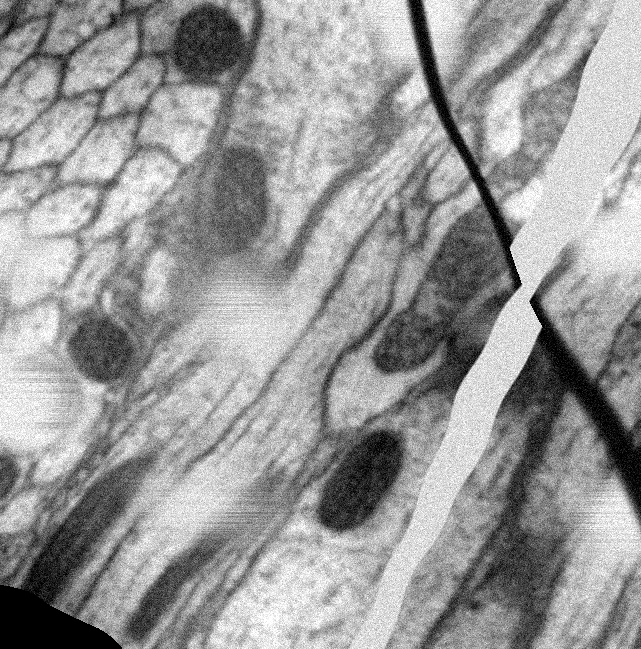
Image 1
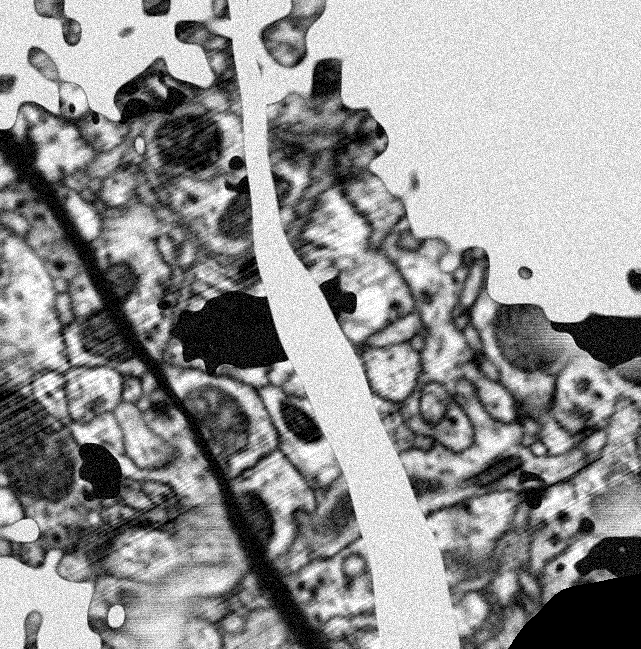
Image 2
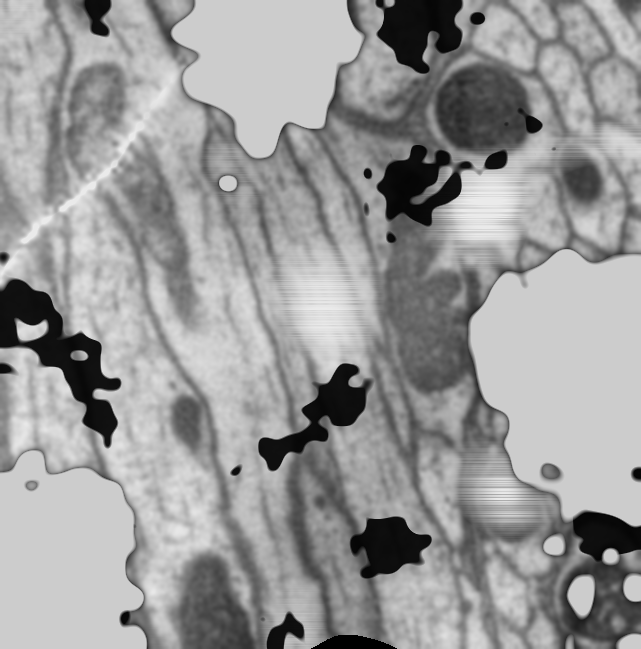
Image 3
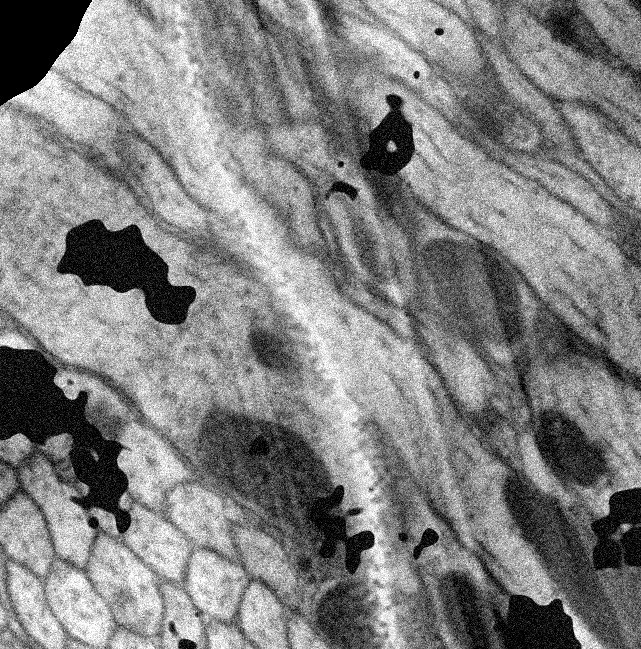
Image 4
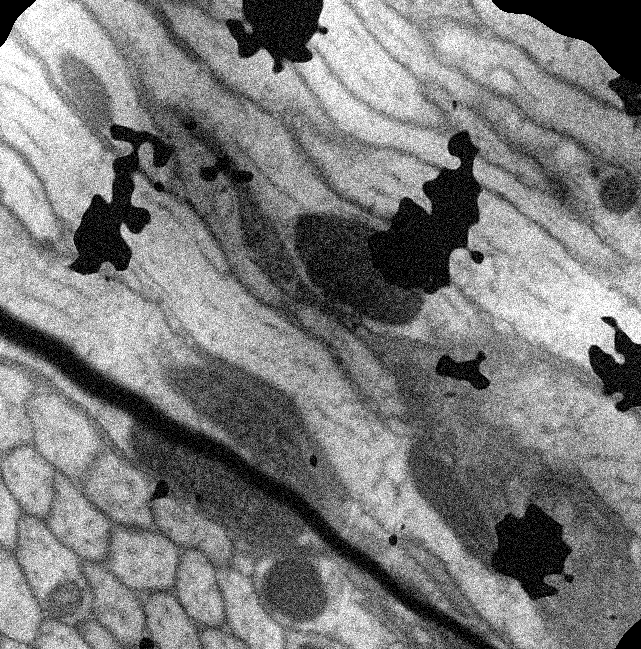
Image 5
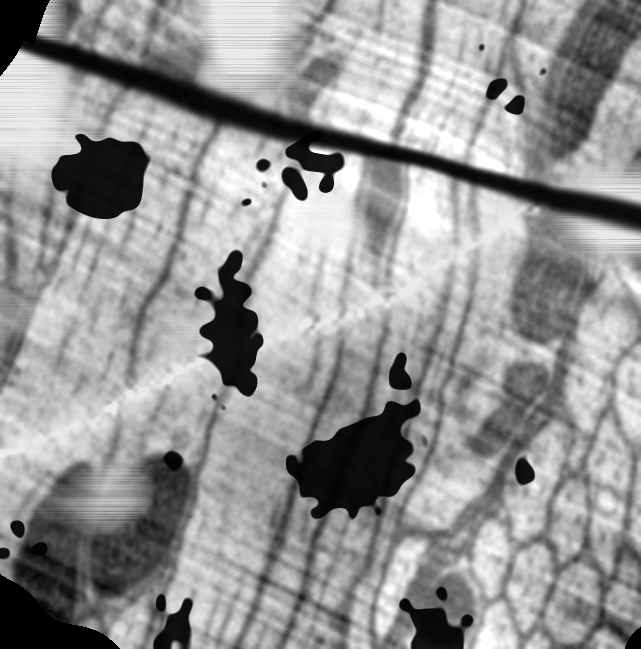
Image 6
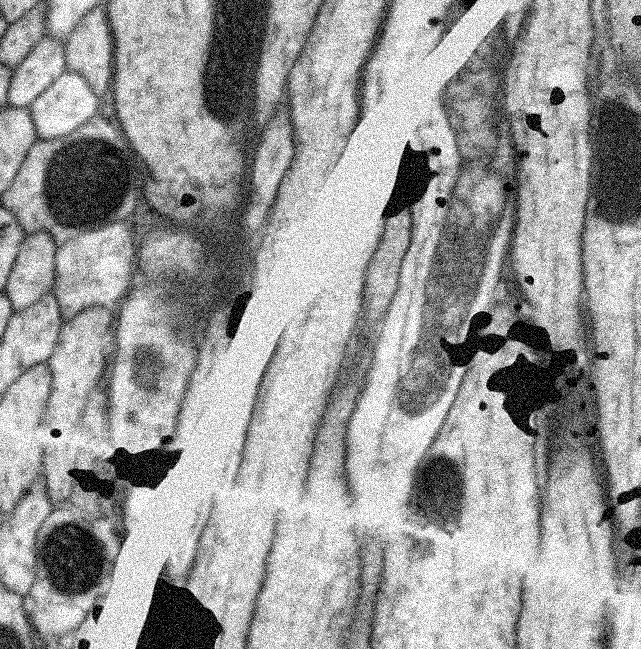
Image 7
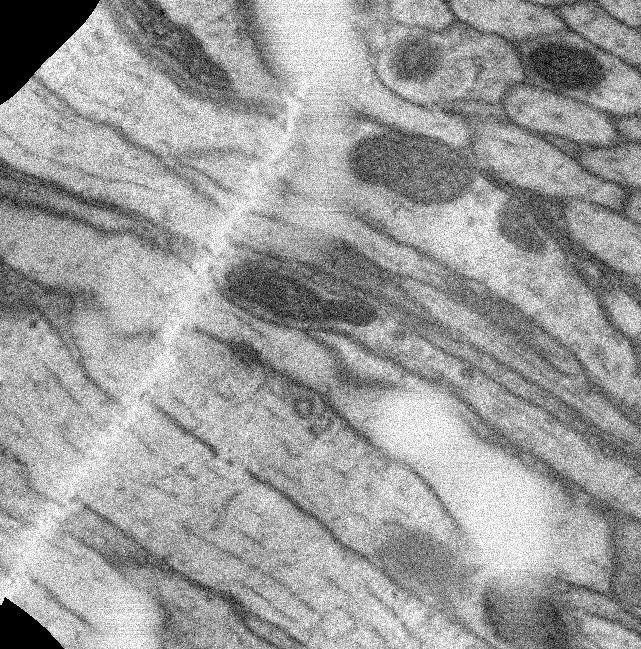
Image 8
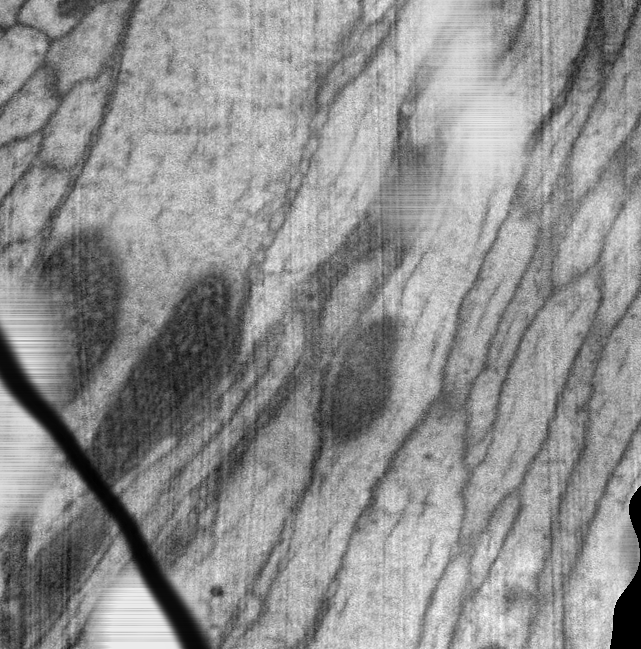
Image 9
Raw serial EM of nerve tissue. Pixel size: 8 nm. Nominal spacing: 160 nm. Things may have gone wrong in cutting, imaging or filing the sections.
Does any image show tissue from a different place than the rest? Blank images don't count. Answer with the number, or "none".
2

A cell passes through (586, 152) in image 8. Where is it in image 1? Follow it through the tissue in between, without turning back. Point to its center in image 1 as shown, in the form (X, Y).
(107, 148)

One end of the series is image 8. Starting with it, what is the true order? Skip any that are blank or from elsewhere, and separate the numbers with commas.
8, 6, 3, 7, 1, 4, 5, 9

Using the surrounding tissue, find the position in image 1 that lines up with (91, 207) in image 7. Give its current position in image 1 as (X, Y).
(200, 71)

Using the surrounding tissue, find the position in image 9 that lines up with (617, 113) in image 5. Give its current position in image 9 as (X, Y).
(591, 573)

